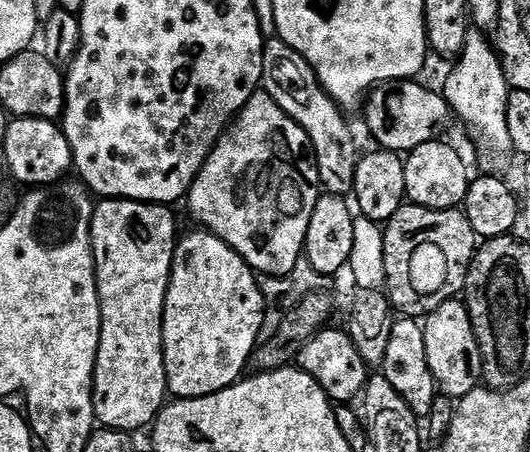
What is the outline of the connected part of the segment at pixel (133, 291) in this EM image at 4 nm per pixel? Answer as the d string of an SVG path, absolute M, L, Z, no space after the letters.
M109 198L95 203L92 212L92 258L96 262L96 287L100 297L100 343L96 353L96 370L92 373L92 403L96 409L96 421L101 427L110 430L135 432L156 421L156 415L164 409L169 397L168 381L166 380L166 364L164 363L164 337L162 324L164 323L164 301L168 291L168 281L172 275L172 258L176 254L176 218L169 207L164 204L150 202L129 202L122 198Z

